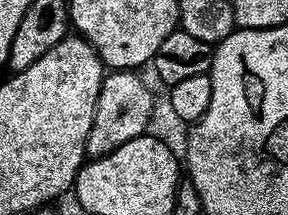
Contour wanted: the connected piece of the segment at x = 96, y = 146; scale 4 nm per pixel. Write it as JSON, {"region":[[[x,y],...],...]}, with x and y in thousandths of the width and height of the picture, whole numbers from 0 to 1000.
{"region":[[[389,326],[347,386],[347,451],[333,479],[326,567],[299,674],[309,730],[378,726],[410,679],[517,609],[514,572],[528,558],[528,428],[500,395],[500,372],[458,326]]]}

